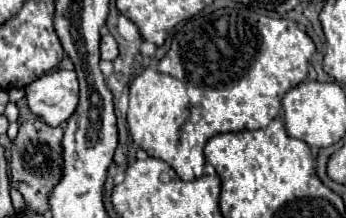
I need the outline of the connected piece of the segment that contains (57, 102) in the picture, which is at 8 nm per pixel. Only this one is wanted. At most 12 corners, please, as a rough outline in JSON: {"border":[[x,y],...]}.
{"border":[[75,71],[45,73],[29,87],[29,109],[57,127],[79,103]]}

